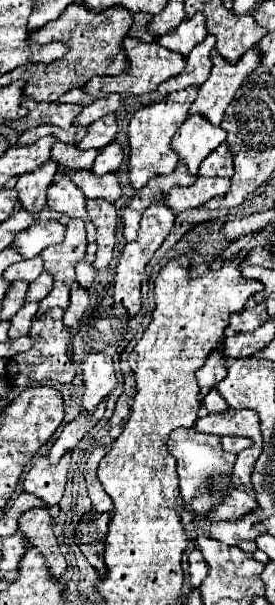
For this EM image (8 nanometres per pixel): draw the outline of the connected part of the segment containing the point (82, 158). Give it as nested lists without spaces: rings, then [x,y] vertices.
[[[56,142],[52,148],[52,160],[68,170],[90,170],[96,154],[96,150],[78,150],[64,142]]]

